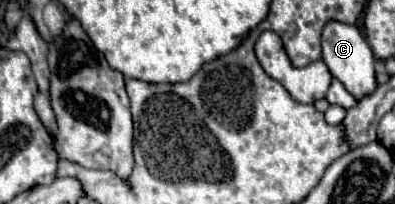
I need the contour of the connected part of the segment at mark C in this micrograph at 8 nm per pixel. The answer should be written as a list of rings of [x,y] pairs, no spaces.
[[[330,20],[322,30],[322,60],[330,68],[332,76],[336,76],[346,86],[346,90],[358,100],[362,96],[372,94],[374,88],[378,86],[374,76],[374,54],[356,26]]]

